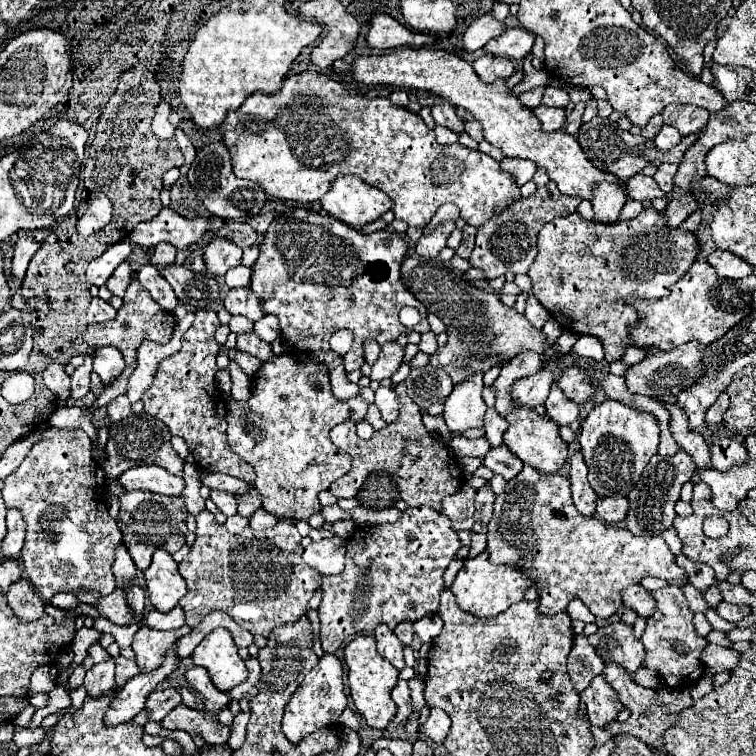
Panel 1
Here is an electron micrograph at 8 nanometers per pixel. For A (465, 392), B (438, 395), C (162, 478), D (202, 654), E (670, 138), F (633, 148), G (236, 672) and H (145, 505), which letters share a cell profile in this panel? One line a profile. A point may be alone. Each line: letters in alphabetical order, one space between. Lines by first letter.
A
B
C
D G
E
F
H

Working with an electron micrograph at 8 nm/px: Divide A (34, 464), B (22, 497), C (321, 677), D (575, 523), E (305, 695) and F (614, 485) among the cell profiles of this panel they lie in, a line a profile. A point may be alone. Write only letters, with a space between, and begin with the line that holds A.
A B
C E
D
F

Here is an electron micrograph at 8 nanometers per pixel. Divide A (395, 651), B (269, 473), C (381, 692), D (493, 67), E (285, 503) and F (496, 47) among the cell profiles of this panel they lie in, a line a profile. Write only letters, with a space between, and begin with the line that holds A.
A
B E
C
D
F

